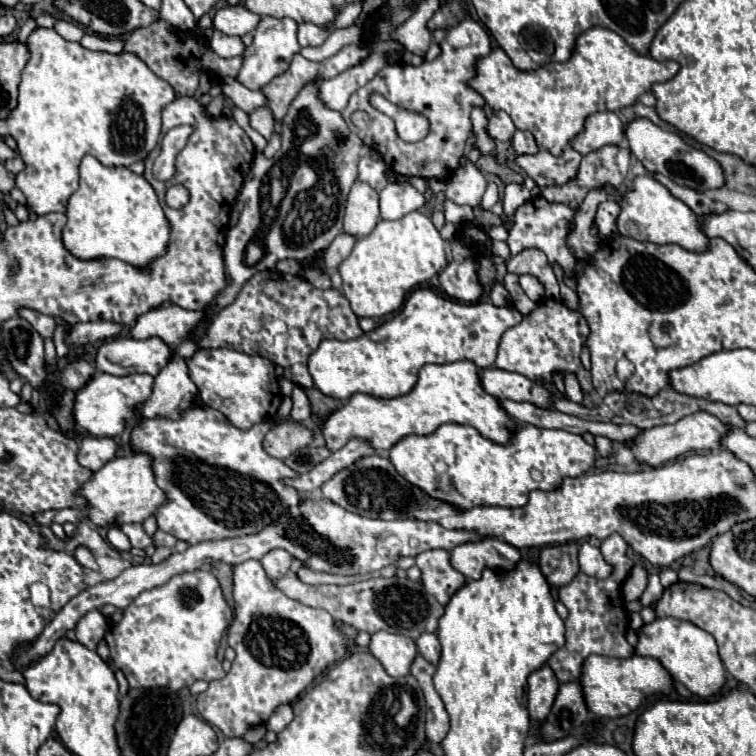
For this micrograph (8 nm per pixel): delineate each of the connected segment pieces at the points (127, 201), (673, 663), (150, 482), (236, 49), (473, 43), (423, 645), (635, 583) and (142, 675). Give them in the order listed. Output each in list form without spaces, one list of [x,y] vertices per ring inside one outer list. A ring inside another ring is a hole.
[[[84,156],[80,164],[80,188],[68,200],[68,222],[64,226],[64,246],[80,260],[118,258],[140,270],[166,252],[170,224],[144,176],[128,168],[102,166],[94,156]]]
[[[658,618],[652,624],[644,624],[642,630],[638,632],[636,654],[658,658],[664,664],[664,668],[674,676],[674,680],[682,682],[692,694],[700,698],[716,696],[726,682],[726,668],[720,660],[714,636],[710,636],[696,624],[684,620]]]
[[[134,454],[134,456],[122,456],[110,460],[102,470],[94,472],[92,480],[88,480],[80,496],[88,500],[86,514],[90,518],[90,524],[94,526],[114,526],[118,522],[144,522],[158,510],[162,504],[166,504],[168,496],[158,488],[154,480],[154,470],[152,470],[152,460],[146,454]]]
[[[214,30],[214,36],[210,38],[208,44],[210,44],[210,48],[212,48],[218,56],[222,56],[222,58],[242,56],[242,52],[244,52],[244,48],[246,48],[240,36],[226,36],[226,34],[216,32],[216,30]]]
[[[472,18],[462,20],[458,26],[448,30],[435,30],[433,35],[442,46],[442,54],[436,60],[422,62],[420,66],[410,66],[410,64],[390,66],[388,64],[386,68],[382,68],[382,72],[376,78],[372,78],[364,88],[360,88],[350,98],[348,106],[342,110],[342,118],[348,122],[348,128],[356,132],[368,148],[376,150],[396,174],[420,176],[424,180],[430,180],[430,178],[448,180],[456,172],[460,158],[464,154],[464,144],[472,132],[470,112],[474,106],[484,106],[484,98],[470,86],[470,80],[476,76],[478,60],[490,54],[492,44],[490,44],[490,36],[486,28]],[[372,92],[382,94],[384,98],[388,98],[390,102],[402,108],[424,114],[430,120],[430,134],[418,144],[408,144],[400,140],[392,118],[378,112],[370,104]]]
[[[422,634],[416,640],[416,646],[418,646],[418,652],[420,652],[422,658],[426,658],[434,666],[438,664],[438,660],[440,660],[440,642],[438,642],[436,634]]]
[[[634,566],[630,576],[626,578],[626,582],[622,584],[622,598],[626,602],[638,600],[642,596],[642,592],[646,590],[646,582],[648,582],[648,574],[642,566]]]
[[[194,570],[174,576],[162,586],[144,590],[130,606],[122,610],[122,618],[110,624],[104,640],[108,642],[114,664],[124,672],[130,688],[168,688],[172,692],[190,686],[196,680],[220,680],[226,676],[216,658],[222,634],[232,622],[232,610],[226,604],[218,578],[206,570]]]

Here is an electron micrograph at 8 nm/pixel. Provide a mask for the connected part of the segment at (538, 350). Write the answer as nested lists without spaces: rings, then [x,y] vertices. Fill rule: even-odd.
[[[544,298],[538,302],[538,308],[522,318],[522,322],[514,328],[508,328],[502,334],[498,344],[498,356],[494,366],[508,372],[518,372],[538,382],[552,382],[552,372],[560,370],[562,374],[574,372],[580,380],[584,392],[592,390],[592,376],[584,370],[580,362],[580,350],[588,338],[588,324],[580,312],[568,310],[564,304],[552,298]]]

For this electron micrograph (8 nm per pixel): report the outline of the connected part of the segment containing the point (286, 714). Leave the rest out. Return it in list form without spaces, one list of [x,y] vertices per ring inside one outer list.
[[[282,704],[282,706],[278,706],[278,708],[272,712],[270,720],[266,722],[266,728],[278,734],[282,728],[286,728],[286,724],[288,724],[290,720],[292,720],[292,708],[290,708],[288,704]]]

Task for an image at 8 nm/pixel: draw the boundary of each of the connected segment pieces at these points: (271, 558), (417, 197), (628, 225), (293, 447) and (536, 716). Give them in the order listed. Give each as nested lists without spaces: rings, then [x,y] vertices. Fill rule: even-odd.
[[[274,550],[274,552],[268,552],[260,562],[262,562],[262,566],[264,566],[268,578],[270,578],[270,580],[276,580],[276,578],[284,576],[284,574],[290,570],[292,556],[290,556],[288,552]]]
[[[390,182],[380,192],[380,218],[398,220],[424,206],[424,196],[410,184]]]
[[[638,176],[620,200],[622,212],[618,218],[618,232],[622,236],[634,236],[634,240],[654,244],[678,244],[690,252],[706,252],[708,236],[704,234],[700,218],[678,198],[674,198],[666,186],[652,176]]]
[[[286,420],[282,424],[276,424],[266,434],[264,450],[270,456],[276,456],[276,458],[284,460],[292,452],[296,452],[298,448],[304,448],[304,446],[312,444],[312,440],[314,440],[314,432],[310,428],[306,428],[302,422]]]
[[[542,666],[528,678],[528,712],[530,718],[536,722],[542,722],[556,698],[558,692],[558,680],[554,672],[548,666]]]

